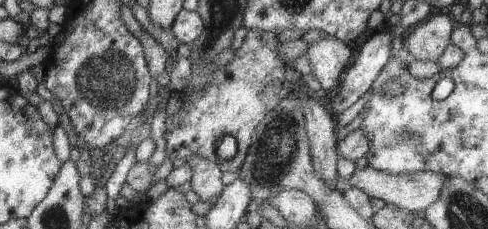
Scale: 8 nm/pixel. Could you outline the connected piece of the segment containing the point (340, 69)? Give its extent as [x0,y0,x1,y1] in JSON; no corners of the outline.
[305,36,354,94]

